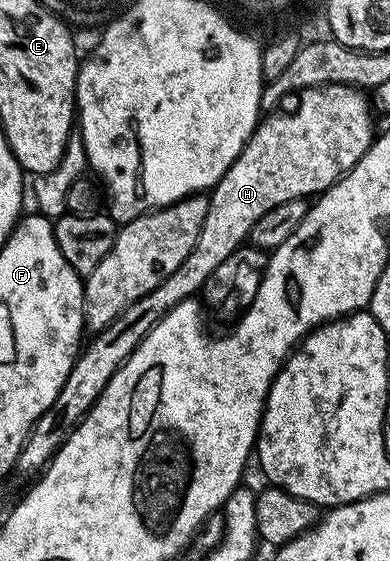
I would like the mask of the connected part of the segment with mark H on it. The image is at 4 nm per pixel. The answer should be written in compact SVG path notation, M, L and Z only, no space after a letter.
M342 84L309 86L299 95L299 98L300 103L297 104L293 114L272 112L269 113L272 115L268 119L265 117L257 125L244 145L244 151L234 160L234 164L222 176L222 180L218 180L218 184L212 187L208 198L206 220L202 224L198 244L194 244L190 256L186 256L186 260L178 264L178 272L174 272L158 288L154 288L154 292L130 304L130 308L122 311L106 329L99 331L93 337L96 339L89 346L87 343L81 349L70 376L66 376L66 384L62 384L62 392L54 396L54 404L50 404L50 408L46 408L46 412L42 412L40 419L32 426L31 434L24 442L24 447L20 449L19 456L16 457L17 471L21 470L24 474L36 476L47 467L53 456L60 450L60 445L68 439L76 425L99 400L100 393L106 388L106 384L110 384L114 372L118 372L122 363L132 355L134 348L147 336L150 328L154 328L154 324L166 317L175 306L182 304L182 300L199 295L203 291L210 272L214 272L214 268L218 268L218 264L222 264L226 256L230 256L235 250L245 245L254 224L258 224L258 220L262 220L262 216L270 212L270 208L278 208L278 204L286 204L286 200L299 198L308 200L313 196L323 194L345 174L351 172L354 164L358 164L358 160L362 160L364 153L372 147L374 141L372 112L374 113L374 110L370 105L369 95L363 89Z

